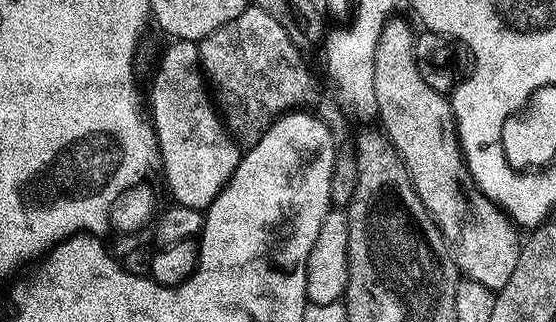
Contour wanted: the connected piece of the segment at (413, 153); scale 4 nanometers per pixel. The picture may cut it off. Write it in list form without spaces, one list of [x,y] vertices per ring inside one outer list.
[[[398,16],[384,22],[374,55],[374,91],[378,99],[379,124],[406,163],[422,203],[448,243],[457,270],[484,287],[499,291],[506,287],[506,279],[514,275],[521,238],[516,238],[509,214],[501,211],[495,201],[477,188],[460,147],[453,102],[449,98],[447,101],[423,77],[425,74],[416,59],[417,34],[412,33],[411,27]]]

